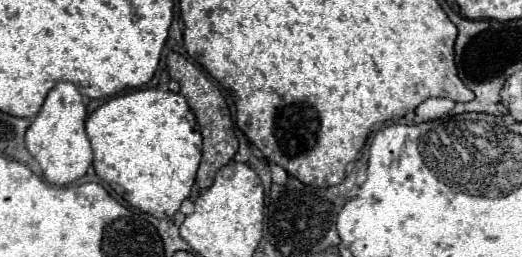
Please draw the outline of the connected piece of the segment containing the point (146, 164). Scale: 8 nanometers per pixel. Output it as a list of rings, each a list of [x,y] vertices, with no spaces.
[[[140,89],[125,92],[109,99],[90,113],[86,121],[86,133],[94,151],[94,169],[128,205],[157,218],[174,215],[182,201],[190,195],[198,163],[202,157],[203,138],[196,119],[188,119],[190,107],[180,93],[160,89]]]

